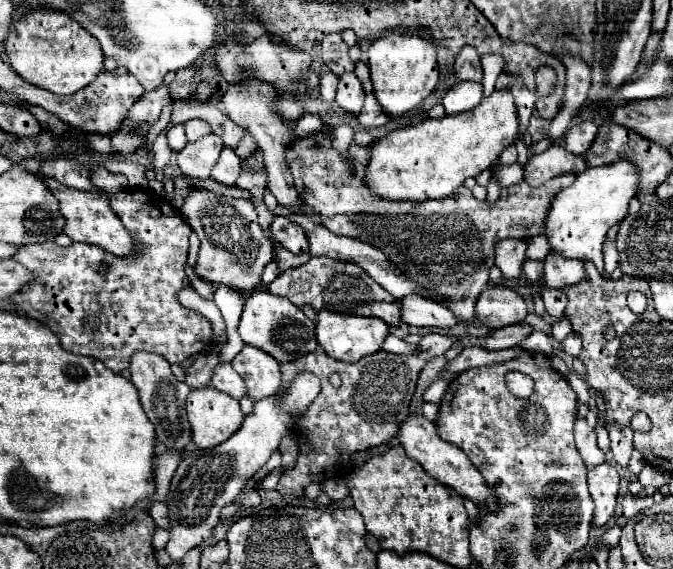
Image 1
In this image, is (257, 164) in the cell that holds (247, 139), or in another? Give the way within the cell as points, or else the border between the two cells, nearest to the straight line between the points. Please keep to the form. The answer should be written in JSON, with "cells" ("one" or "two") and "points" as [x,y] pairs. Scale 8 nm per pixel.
{"cells":"two","points":[[242,160],[248,159],[249,155],[254,154],[254,152],[258,149]]}

